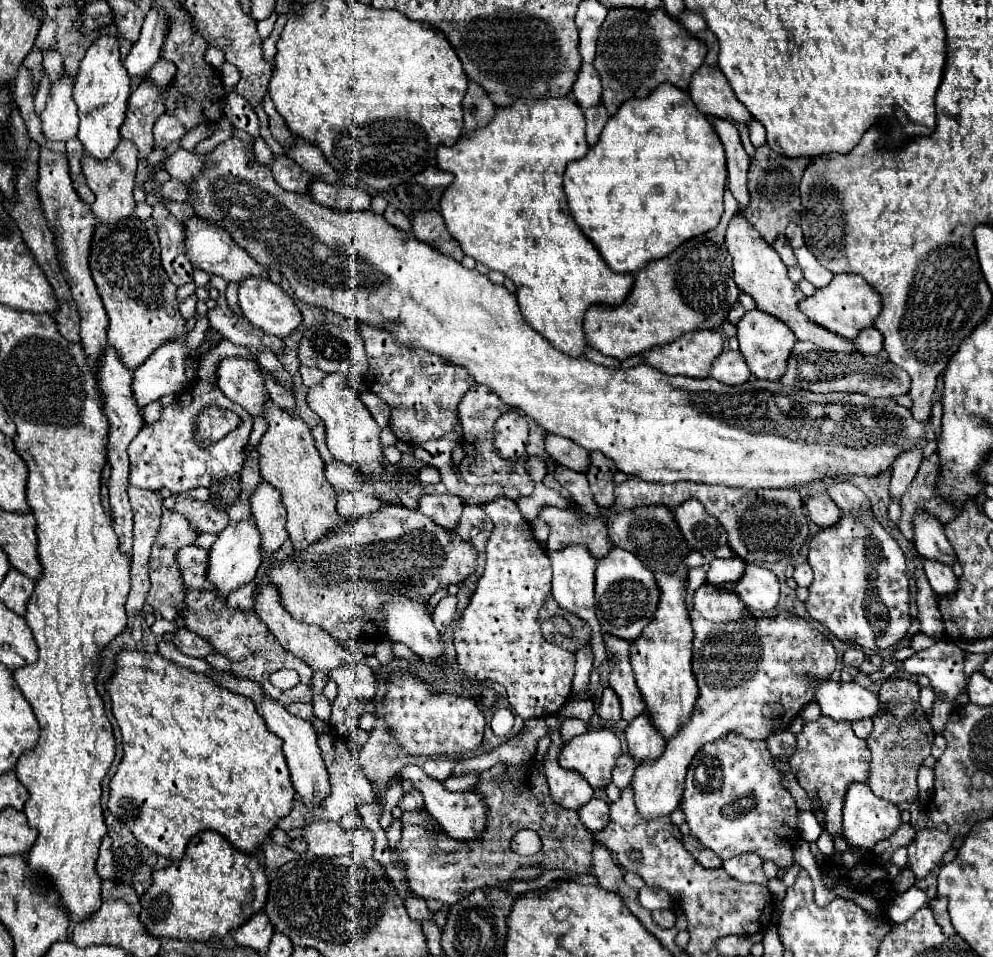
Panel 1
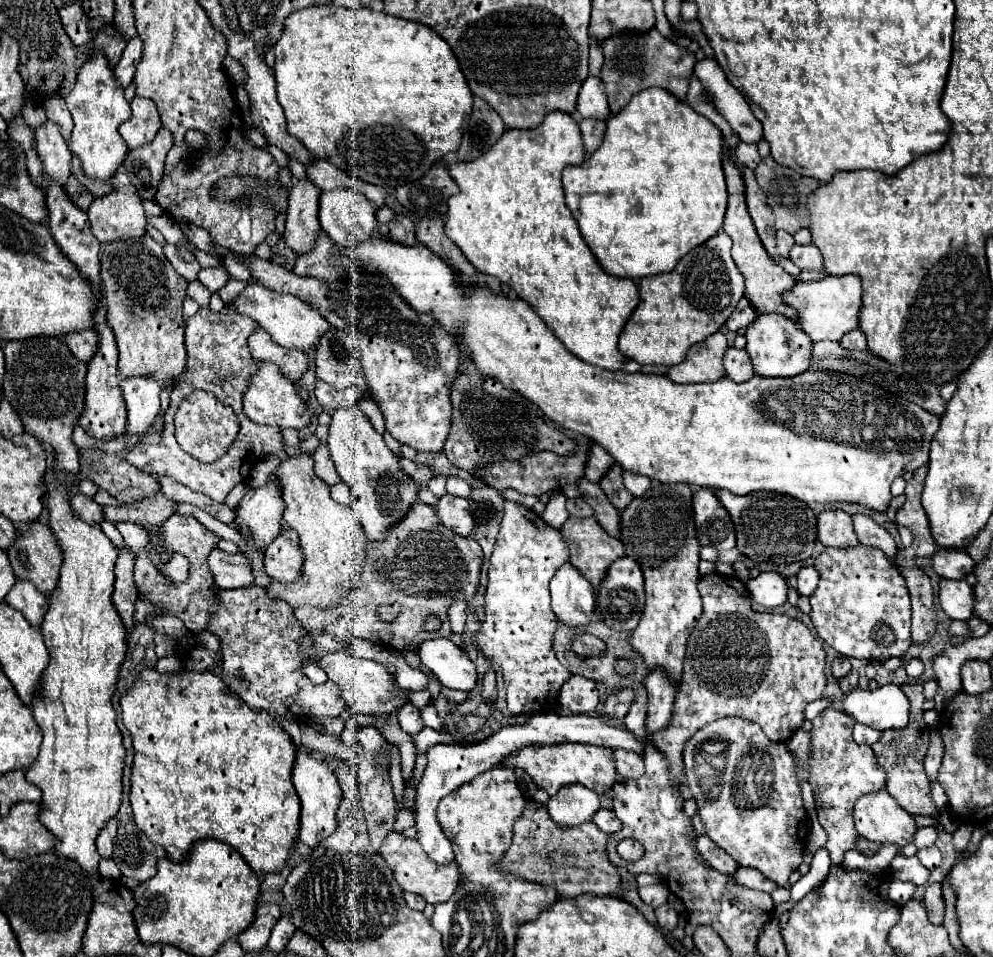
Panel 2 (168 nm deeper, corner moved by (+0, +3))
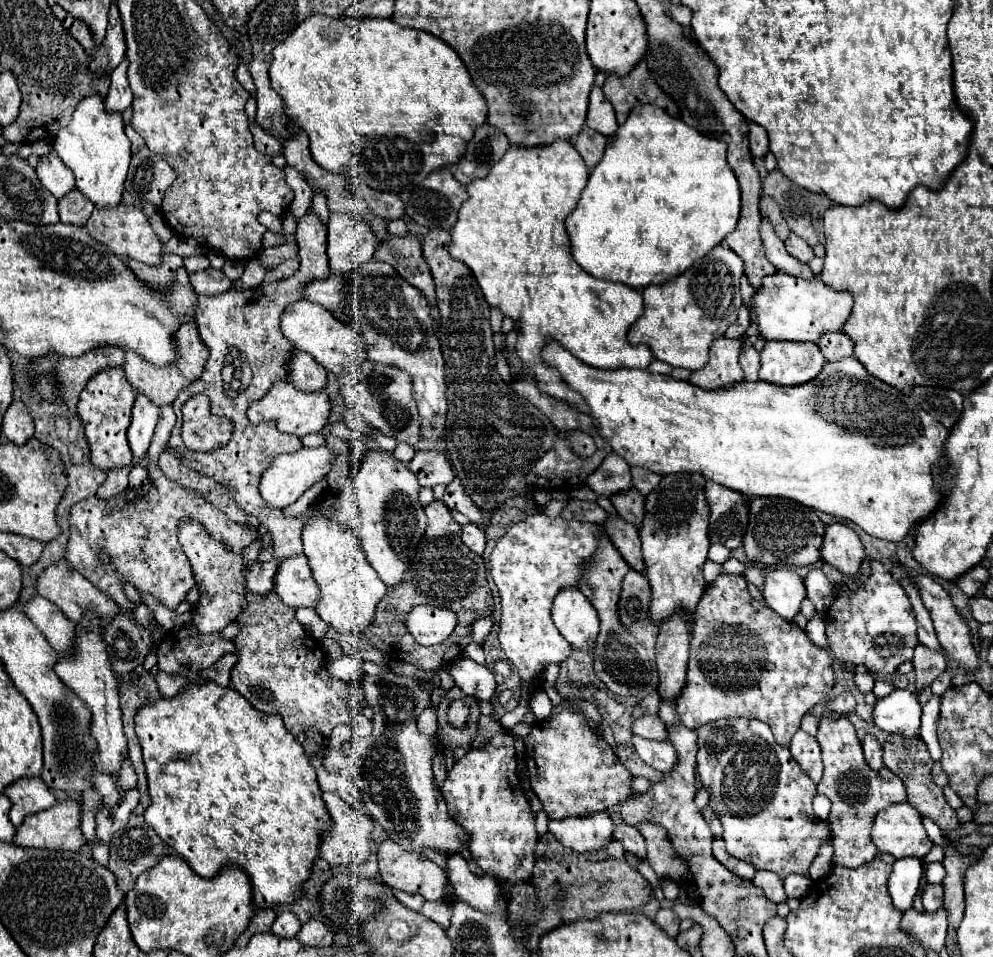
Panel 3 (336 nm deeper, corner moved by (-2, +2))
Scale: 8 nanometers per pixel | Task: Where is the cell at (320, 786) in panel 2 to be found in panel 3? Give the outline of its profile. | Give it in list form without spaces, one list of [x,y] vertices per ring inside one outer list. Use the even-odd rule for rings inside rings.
[[[321,790],[325,808],[329,812],[331,824],[327,830],[321,832],[321,844],[319,844],[319,856],[327,860],[329,864],[363,864],[369,856],[369,842],[371,842],[371,832],[373,832],[373,822],[369,816],[365,816],[361,810],[349,806],[343,802],[337,794]]]

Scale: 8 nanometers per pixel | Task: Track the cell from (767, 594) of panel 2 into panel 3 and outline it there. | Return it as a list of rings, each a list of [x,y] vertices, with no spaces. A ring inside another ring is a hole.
[[[785,568],[771,570],[765,576],[763,598],[771,610],[775,610],[781,618],[793,620],[801,608],[801,600],[805,598],[803,580]]]

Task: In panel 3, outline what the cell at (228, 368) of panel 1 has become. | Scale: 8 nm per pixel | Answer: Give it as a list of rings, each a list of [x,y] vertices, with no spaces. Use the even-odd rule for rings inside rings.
[[[279,380],[267,390],[267,394],[263,398],[259,398],[257,402],[253,402],[247,408],[247,418],[253,424],[275,422],[277,430],[303,438],[305,434],[319,432],[325,426],[325,422],[329,418],[329,408],[331,408],[331,404],[329,404],[329,398],[325,392],[303,392],[303,390],[297,390],[295,386],[291,386],[289,382]]]

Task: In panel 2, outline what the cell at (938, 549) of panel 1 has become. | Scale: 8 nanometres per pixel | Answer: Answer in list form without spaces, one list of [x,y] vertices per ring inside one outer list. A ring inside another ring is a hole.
[[[937,549],[933,555],[933,569],[943,579],[965,579],[973,571],[975,561],[967,555],[967,551],[959,549]]]

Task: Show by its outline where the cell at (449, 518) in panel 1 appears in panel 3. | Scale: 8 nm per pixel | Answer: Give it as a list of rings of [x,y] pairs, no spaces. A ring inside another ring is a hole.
[[[473,522],[463,524],[463,526],[461,526],[461,540],[463,540],[473,552],[483,554],[483,548],[485,548],[485,532],[483,532],[477,524],[473,524]]]

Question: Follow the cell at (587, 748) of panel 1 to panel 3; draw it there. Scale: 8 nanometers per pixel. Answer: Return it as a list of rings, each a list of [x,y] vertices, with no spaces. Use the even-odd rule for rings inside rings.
[[[561,710],[537,722],[525,740],[525,762],[533,792],[551,820],[607,810],[627,798],[627,794],[633,794],[629,788],[631,772],[621,766],[611,746],[591,730],[581,712]]]

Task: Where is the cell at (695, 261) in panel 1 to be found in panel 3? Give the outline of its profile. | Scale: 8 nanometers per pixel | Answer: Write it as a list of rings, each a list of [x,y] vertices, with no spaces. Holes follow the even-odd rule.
[[[719,244],[683,274],[657,286],[645,286],[645,312],[629,328],[629,342],[645,344],[653,358],[671,366],[687,370],[703,368],[707,364],[709,344],[725,334],[725,330],[735,322],[739,306],[743,304],[739,292],[743,272],[743,260],[729,246]]]

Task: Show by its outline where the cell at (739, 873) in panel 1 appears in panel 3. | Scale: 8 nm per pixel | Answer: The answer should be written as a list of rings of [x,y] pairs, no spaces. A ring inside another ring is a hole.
[[[759,870],[751,882],[753,882],[755,886],[759,886],[771,902],[779,904],[779,902],[785,902],[785,900],[787,900],[787,896],[785,896],[785,892],[783,892],[783,882],[781,882],[781,878],[779,878],[777,874]]]

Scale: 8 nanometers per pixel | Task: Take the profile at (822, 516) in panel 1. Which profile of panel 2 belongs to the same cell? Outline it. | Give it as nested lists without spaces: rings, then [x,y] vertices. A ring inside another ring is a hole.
[[[823,511],[817,517],[817,537],[825,547],[847,549],[859,545],[853,519],[845,511]]]

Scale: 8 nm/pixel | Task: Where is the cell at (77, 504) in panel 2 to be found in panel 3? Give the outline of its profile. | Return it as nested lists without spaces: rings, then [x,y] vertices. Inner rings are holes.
[[[161,406],[161,420],[155,428],[155,436],[149,446],[149,478],[145,480],[143,486],[129,488],[123,494],[109,500],[91,496],[73,504],[71,508],[69,544],[65,558],[77,572],[81,572],[103,594],[113,598],[121,608],[135,606],[123,594],[121,578],[133,582],[139,592],[149,592],[157,596],[169,610],[175,610],[185,600],[187,592],[195,586],[189,560],[177,542],[177,522],[181,518],[187,516],[203,522],[203,526],[213,538],[229,544],[237,554],[241,554],[241,550],[257,538],[257,534],[251,532],[247,524],[231,522],[203,496],[185,490],[177,482],[171,482],[163,476],[163,472],[157,466],[157,458],[161,454],[161,448],[167,446],[173,426],[175,426],[173,408]],[[99,548],[103,548],[111,556],[109,564],[103,564],[99,560],[97,556]]]

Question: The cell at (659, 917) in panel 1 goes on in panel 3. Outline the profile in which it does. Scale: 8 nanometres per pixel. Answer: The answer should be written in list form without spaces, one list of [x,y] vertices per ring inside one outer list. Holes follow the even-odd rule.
[[[661,908],[661,910],[657,912],[657,916],[655,916],[655,922],[657,922],[659,928],[661,928],[667,936],[671,936],[671,938],[675,938],[675,936],[679,934],[679,918],[673,914],[671,908]]]

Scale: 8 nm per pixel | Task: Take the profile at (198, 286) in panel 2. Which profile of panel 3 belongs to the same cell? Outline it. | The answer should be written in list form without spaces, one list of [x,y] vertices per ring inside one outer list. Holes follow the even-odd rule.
[[[207,268],[199,274],[191,274],[189,278],[191,278],[191,286],[195,288],[195,294],[215,296],[231,288],[231,282],[223,276],[221,270],[215,270],[215,268]]]

